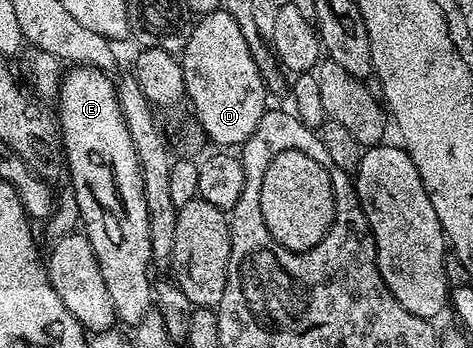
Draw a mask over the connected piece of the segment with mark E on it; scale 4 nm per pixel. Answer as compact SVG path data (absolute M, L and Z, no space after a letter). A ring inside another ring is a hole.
M70 67L62 75L55 104L61 107L59 136L63 141L63 160L85 223L83 234L91 242L91 250L95 250L118 321L132 326L151 311L153 284L149 280L149 268L153 255L141 163L119 106L116 83L110 73L97 68Z

